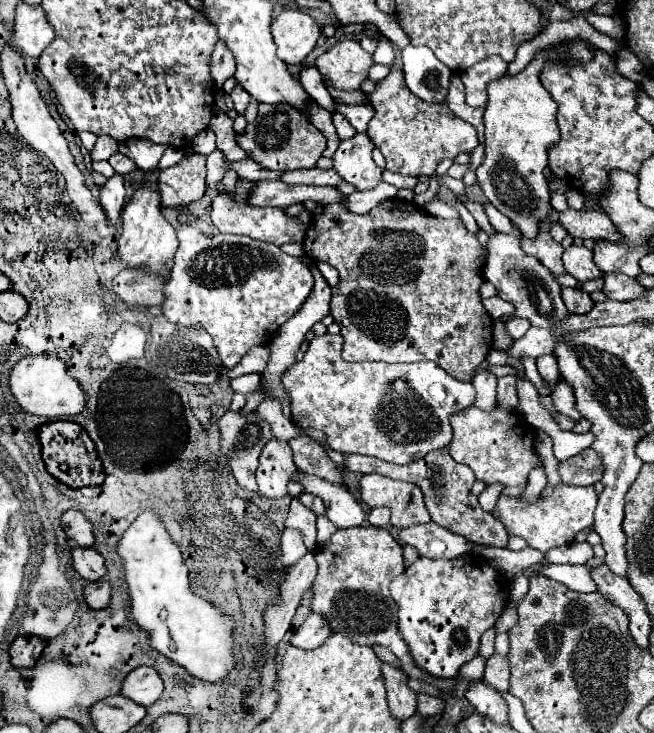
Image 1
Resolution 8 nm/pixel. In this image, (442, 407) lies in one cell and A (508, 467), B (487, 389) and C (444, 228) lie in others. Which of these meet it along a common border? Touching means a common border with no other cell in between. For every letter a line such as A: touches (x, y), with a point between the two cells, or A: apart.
A: touches (451, 424)
B: touches (474, 390)
C: touches (399, 362)

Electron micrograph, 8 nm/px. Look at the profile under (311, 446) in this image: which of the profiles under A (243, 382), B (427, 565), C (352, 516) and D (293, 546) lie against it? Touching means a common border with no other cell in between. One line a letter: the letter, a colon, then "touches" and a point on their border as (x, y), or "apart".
A: apart
B: apart
C: touches (321, 477)
D: apart

